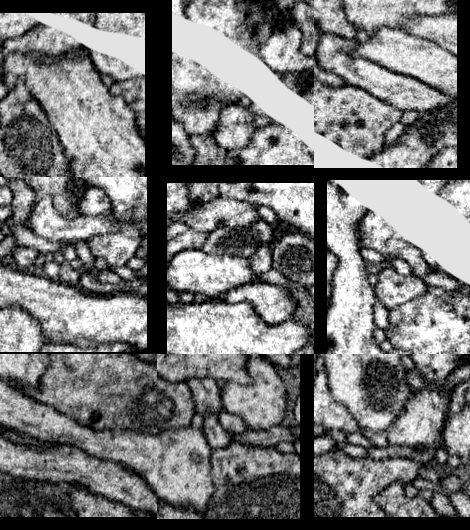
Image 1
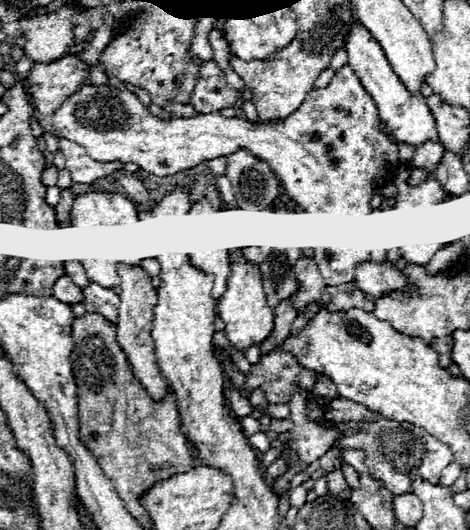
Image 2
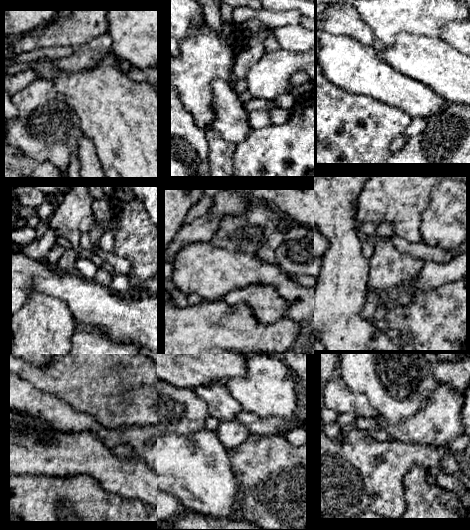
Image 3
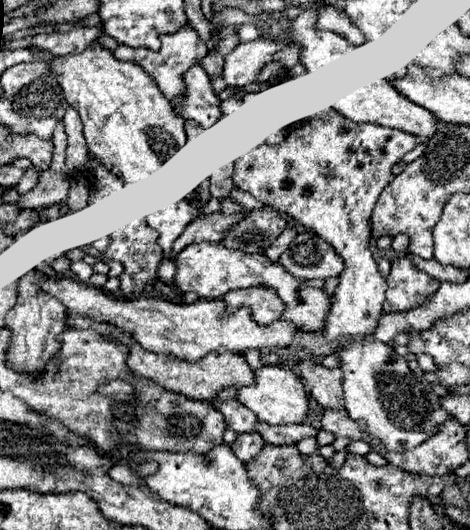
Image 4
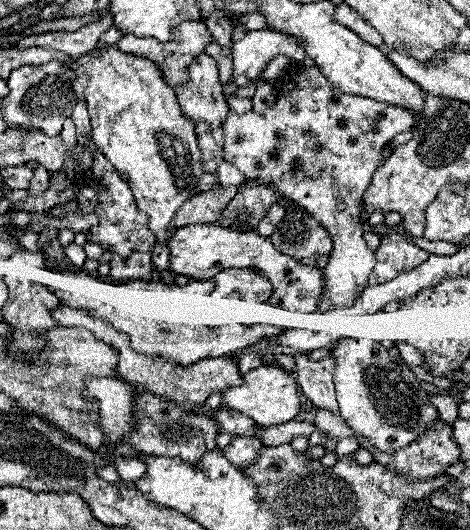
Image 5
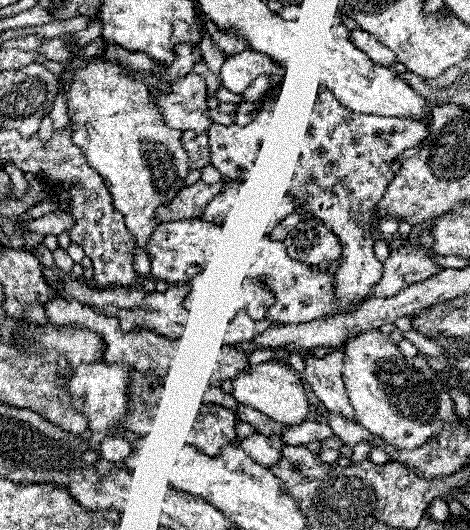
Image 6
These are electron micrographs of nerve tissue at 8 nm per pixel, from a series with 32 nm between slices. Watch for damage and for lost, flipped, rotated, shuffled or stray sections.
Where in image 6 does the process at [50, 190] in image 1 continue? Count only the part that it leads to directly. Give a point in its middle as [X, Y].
[19, 99]

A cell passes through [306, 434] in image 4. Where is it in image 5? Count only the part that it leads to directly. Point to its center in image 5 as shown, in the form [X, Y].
[275, 434]

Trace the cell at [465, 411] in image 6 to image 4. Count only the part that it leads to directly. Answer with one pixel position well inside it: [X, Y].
[462, 407]

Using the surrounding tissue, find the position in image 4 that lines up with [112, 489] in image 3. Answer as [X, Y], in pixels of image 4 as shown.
[112, 511]

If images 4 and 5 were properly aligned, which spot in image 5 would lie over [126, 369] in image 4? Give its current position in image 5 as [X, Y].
[119, 372]

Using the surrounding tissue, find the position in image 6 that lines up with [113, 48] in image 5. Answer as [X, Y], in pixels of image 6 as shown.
[99, 58]

